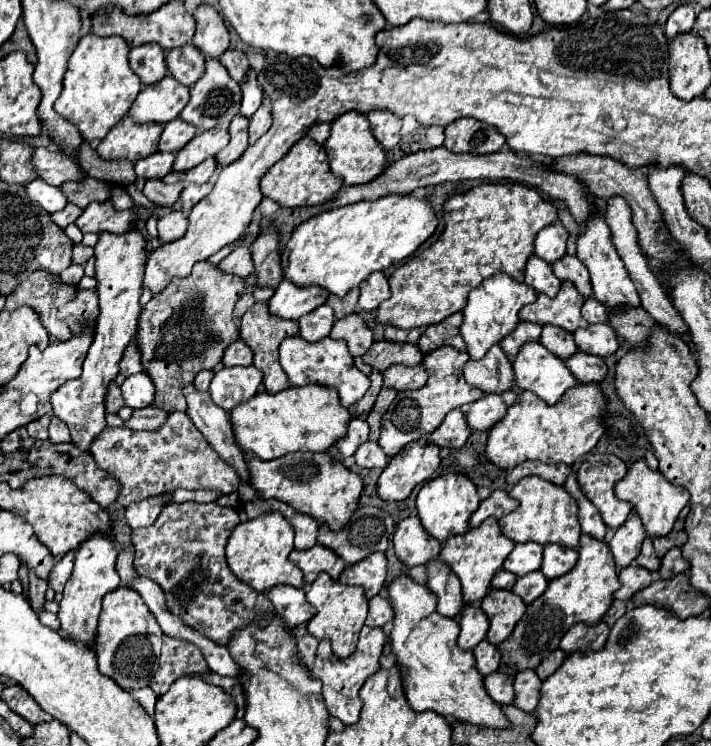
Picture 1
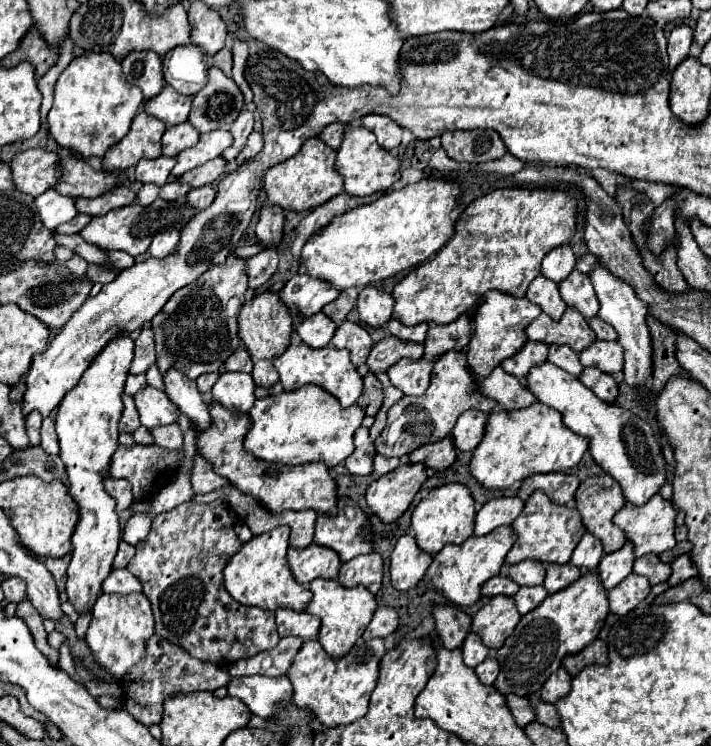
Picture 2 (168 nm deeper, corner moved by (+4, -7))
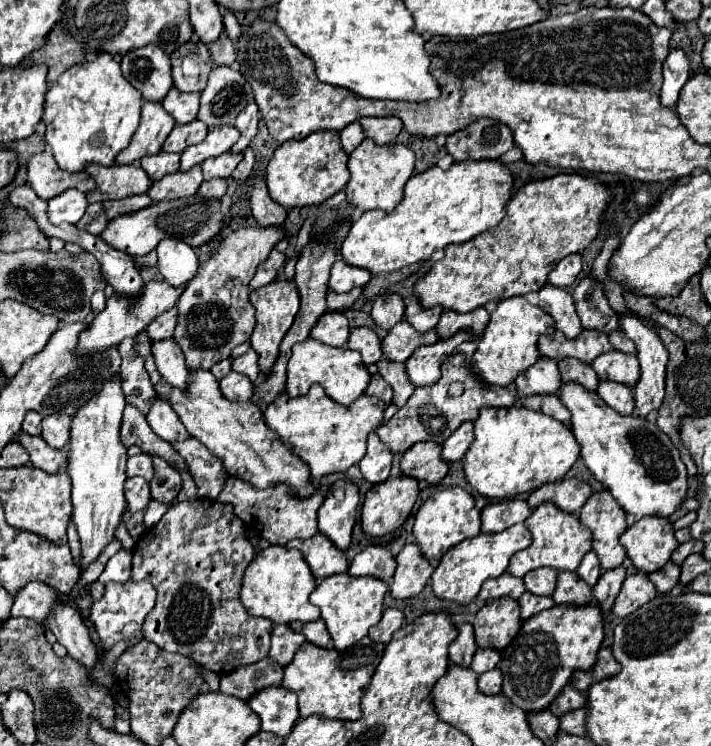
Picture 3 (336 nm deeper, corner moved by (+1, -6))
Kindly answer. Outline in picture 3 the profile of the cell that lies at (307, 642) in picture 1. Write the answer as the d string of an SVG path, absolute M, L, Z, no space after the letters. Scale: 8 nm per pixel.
M274 626L272 630L272 648L270 648L270 654L272 658L286 666L292 658L294 658L294 652L298 650L298 646L304 642L306 638L298 632L294 632L292 628L288 626Z

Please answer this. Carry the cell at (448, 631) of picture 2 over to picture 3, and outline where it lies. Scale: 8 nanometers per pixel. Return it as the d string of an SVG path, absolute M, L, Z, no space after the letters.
M458 624L458 636L450 644L450 660L456 666L470 668L476 650L478 650L478 646L472 636L472 624Z

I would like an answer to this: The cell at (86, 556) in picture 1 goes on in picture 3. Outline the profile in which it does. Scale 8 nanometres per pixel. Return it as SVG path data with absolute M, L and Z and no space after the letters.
M108 380L102 392L94 396L76 416L72 418L70 430L70 452L68 452L68 474L72 478L72 520L76 522L82 542L82 568L98 558L102 548L114 540L114 530L126 510L124 480L126 480L126 448L120 444L120 420L124 412L122 380Z

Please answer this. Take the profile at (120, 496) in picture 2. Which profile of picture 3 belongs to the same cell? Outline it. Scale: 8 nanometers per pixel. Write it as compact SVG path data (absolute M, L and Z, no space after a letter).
M136 476L136 478L128 478L126 480L126 502L128 502L128 510L130 512L138 512L144 510L150 502L150 488L148 488L148 480Z

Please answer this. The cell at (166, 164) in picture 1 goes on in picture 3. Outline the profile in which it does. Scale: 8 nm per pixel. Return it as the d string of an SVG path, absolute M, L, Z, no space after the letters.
M158 152L154 156L144 156L140 160L142 168L146 170L146 174L156 182L160 178L164 178L166 174L172 174L180 168L180 154L166 154L166 152Z

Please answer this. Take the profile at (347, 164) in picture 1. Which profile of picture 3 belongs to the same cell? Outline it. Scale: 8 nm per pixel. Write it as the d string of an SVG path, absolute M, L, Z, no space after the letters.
M358 122L348 124L340 132L340 140L342 140L342 148L344 148L346 154L350 154L358 146L350 154L350 160L348 160L348 170L350 170L350 176L352 176L350 182L346 184L348 202L362 212L372 210L372 208L392 210L394 206L398 206L400 200L404 198L404 186L406 186L406 182L408 182L408 178L412 176L412 170L414 170L414 160L416 160L414 152L410 148L402 146L402 144L396 144L396 142L378 146L368 138L364 140L364 132L362 132Z

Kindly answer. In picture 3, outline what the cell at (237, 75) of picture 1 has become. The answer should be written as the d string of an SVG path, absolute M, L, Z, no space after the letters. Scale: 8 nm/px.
M224 32L220 34L220 38L216 42L212 42L210 54L212 54L212 60L214 60L216 66L230 66L236 60L234 44L232 44L232 40Z

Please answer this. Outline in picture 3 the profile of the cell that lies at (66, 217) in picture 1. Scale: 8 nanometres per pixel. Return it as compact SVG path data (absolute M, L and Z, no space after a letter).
M98 202L98 204L90 204L88 206L88 212L82 216L80 224L76 224L80 230L86 230L90 234L100 234L106 226L108 226L108 218L106 218L106 212L104 212L104 206Z

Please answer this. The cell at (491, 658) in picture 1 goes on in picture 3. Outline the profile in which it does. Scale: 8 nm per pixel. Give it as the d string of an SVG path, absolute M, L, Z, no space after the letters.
M498 668L478 676L478 690L482 694L500 694L500 688L502 688L502 672Z

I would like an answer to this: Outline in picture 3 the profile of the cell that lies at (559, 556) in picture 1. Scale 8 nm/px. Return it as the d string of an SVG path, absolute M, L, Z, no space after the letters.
M560 572L560 580L552 598L556 600L556 604L586 606L592 602L592 588L584 584L584 580L576 576L576 572Z

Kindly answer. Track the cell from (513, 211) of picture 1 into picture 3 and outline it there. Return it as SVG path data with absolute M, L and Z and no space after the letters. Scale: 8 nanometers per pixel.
M556 174L556 176L550 176L550 178L544 178L544 180L536 180L536 182L530 182L530 184L526 184L522 190L518 190L516 194L514 194L514 198L508 202L508 206L506 206L506 216L504 216L504 220L496 226L496 228L492 228L492 230L488 230L488 232L484 232L484 234L480 234L480 236L476 236L476 238L472 238L472 240L468 240L468 242L464 242L464 244L452 244L452 246L448 246L448 248L444 248L444 258L442 260L438 260L438 262L434 262L434 266L432 266L432 270L424 276L424 278L420 278L418 282L416 282L416 286L414 286L414 294L418 296L418 300L424 304L424 306L436 306L436 304L440 304L442 308L446 308L446 310L454 310L454 312L470 312L470 310L474 310L474 308L478 308L478 306L484 306L486 302L490 302L490 300L506 300L506 298L512 298L512 296L524 296L524 294L528 294L528 292L536 292L536 290L540 290L546 282L548 282L548 274L554 270L554 266L558 264L558 260L562 260L564 256L568 256L568 254L576 254L576 252L582 252L596 236L598 236L598 230L600 230L600 224L602 224L602 216L604 216L604 212L606 212L606 208L608 208L608 204L612 202L612 192L602 184L602 182L598 182L596 178L584 178L584 176L580 176L580 174Z

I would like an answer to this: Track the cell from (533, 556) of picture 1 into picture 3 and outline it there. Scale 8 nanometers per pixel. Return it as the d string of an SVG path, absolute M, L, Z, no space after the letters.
M538 568L536 572L530 572L524 578L526 590L538 596L552 596L556 590L556 576L558 572L552 568Z

